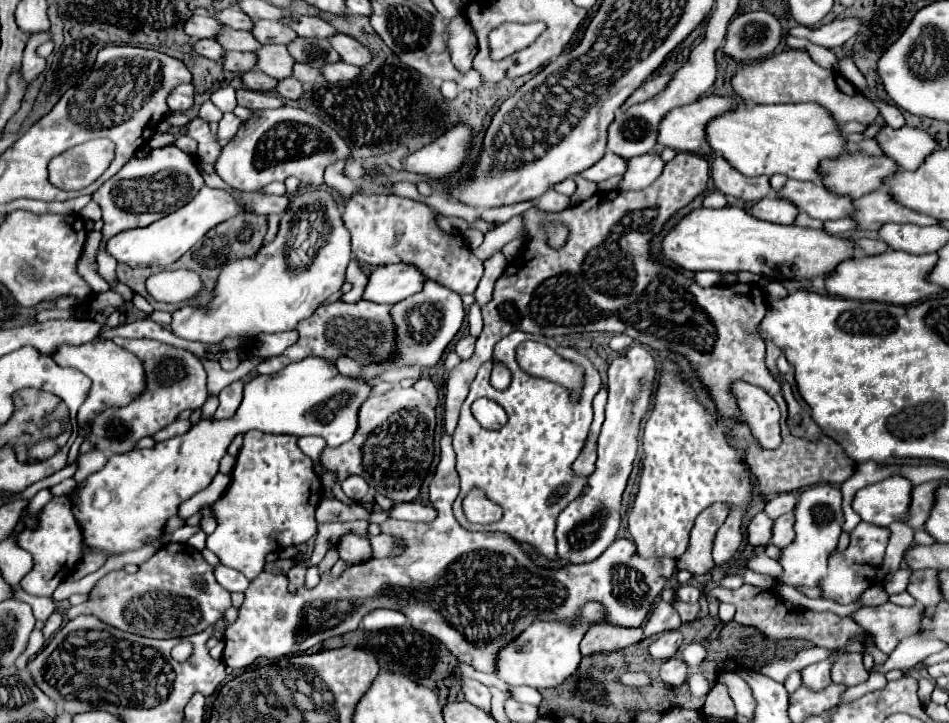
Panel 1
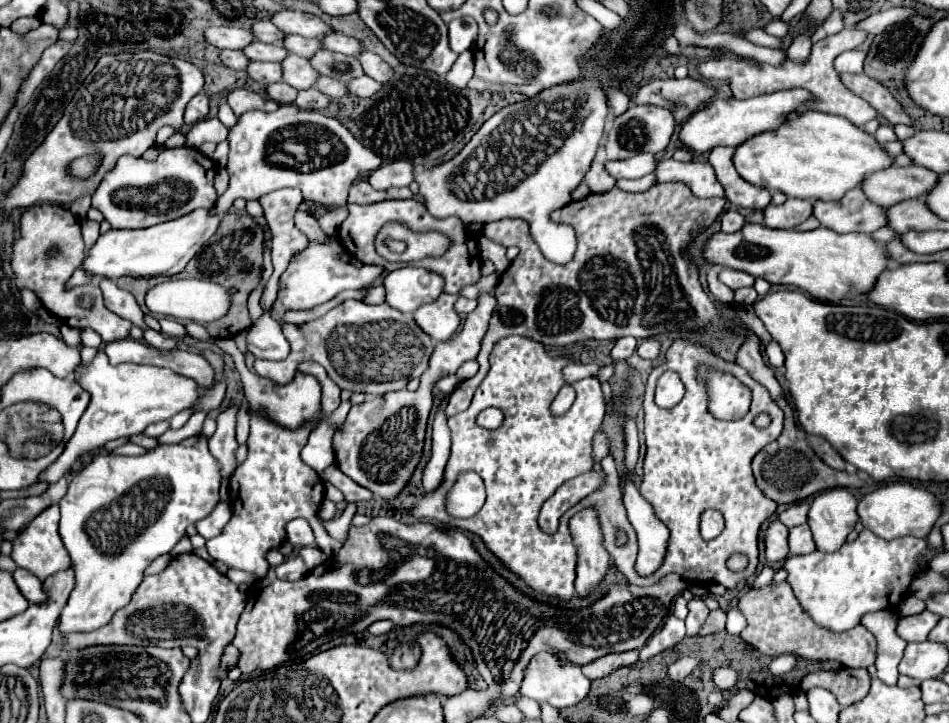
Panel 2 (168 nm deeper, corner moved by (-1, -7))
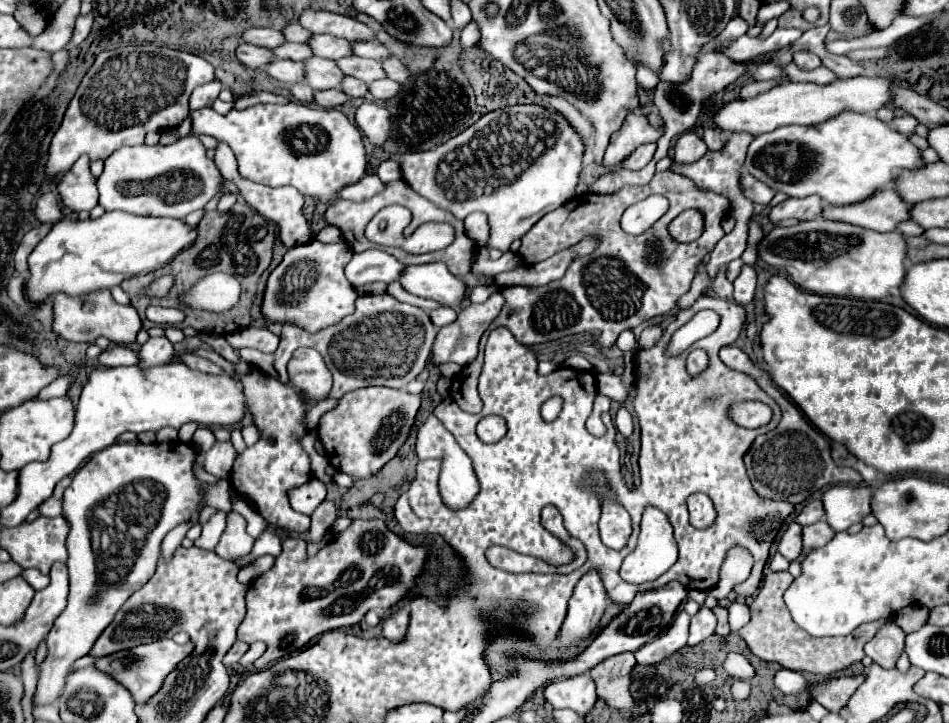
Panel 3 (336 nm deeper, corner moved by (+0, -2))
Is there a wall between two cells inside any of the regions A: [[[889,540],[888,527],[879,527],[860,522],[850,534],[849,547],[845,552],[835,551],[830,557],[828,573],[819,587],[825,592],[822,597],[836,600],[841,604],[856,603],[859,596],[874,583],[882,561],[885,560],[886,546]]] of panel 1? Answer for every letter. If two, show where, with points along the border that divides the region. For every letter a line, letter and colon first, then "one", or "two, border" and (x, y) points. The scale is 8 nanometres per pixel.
A: one

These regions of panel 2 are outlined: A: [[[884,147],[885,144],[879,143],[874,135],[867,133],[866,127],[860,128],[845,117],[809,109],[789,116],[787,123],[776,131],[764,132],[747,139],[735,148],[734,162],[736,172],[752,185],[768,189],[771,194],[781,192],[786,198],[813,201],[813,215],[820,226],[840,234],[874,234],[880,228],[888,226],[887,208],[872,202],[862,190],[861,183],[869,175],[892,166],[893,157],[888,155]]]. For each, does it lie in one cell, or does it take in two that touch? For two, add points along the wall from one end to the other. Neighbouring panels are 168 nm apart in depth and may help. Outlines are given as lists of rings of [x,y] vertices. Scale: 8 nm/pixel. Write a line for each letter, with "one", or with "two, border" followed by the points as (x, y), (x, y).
A: two, border (860, 186), (851, 188), (842, 198), (836, 201), (813, 201)

